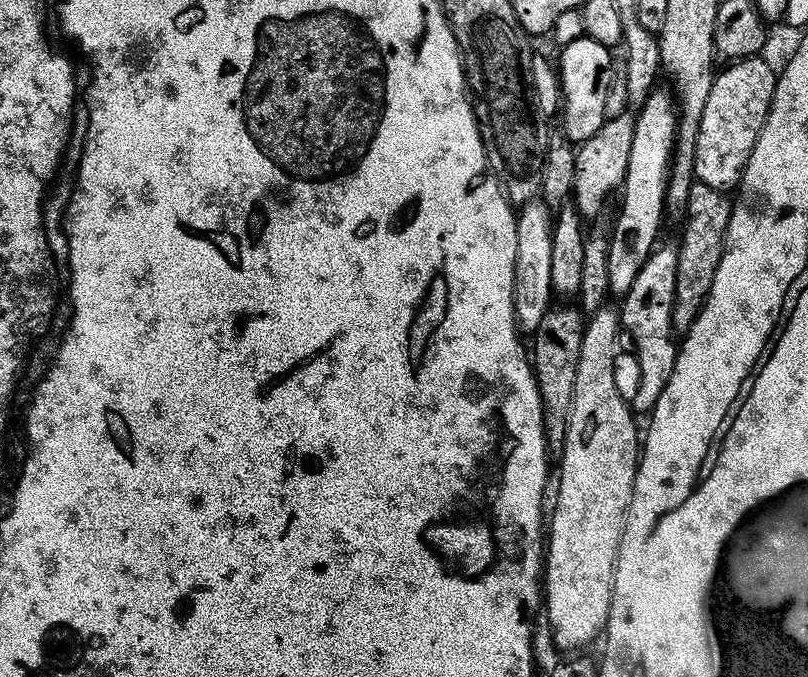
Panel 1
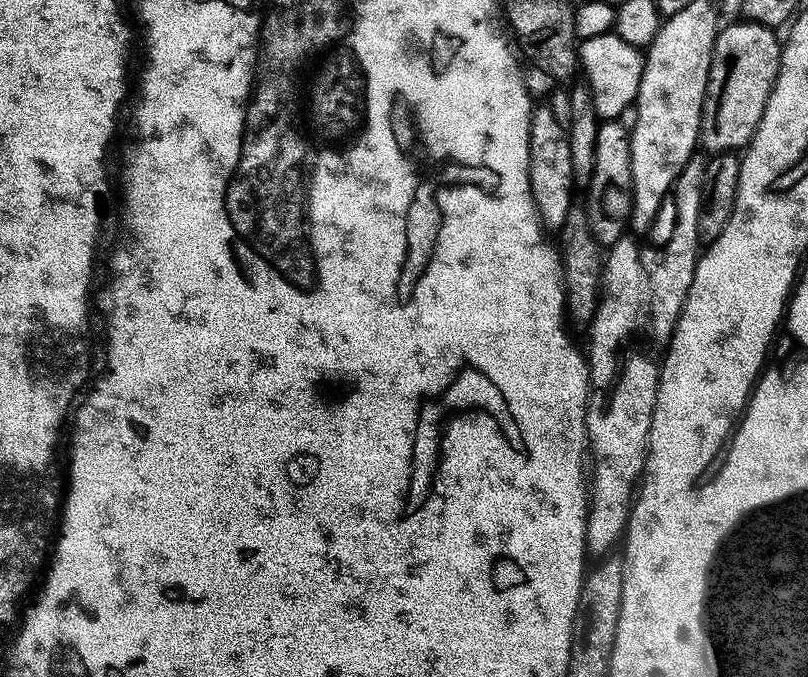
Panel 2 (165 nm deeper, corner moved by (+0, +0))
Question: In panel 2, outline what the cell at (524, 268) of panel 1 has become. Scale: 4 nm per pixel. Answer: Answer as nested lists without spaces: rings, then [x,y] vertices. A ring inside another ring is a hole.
[[[550,106],[537,107],[532,113],[532,129],[530,130],[530,170],[528,177],[532,179],[532,193],[536,209],[546,221],[547,227],[558,230],[564,224],[568,211],[572,209],[574,197],[572,188],[572,163],[570,162],[570,142],[565,124],[558,122],[554,110]]]

